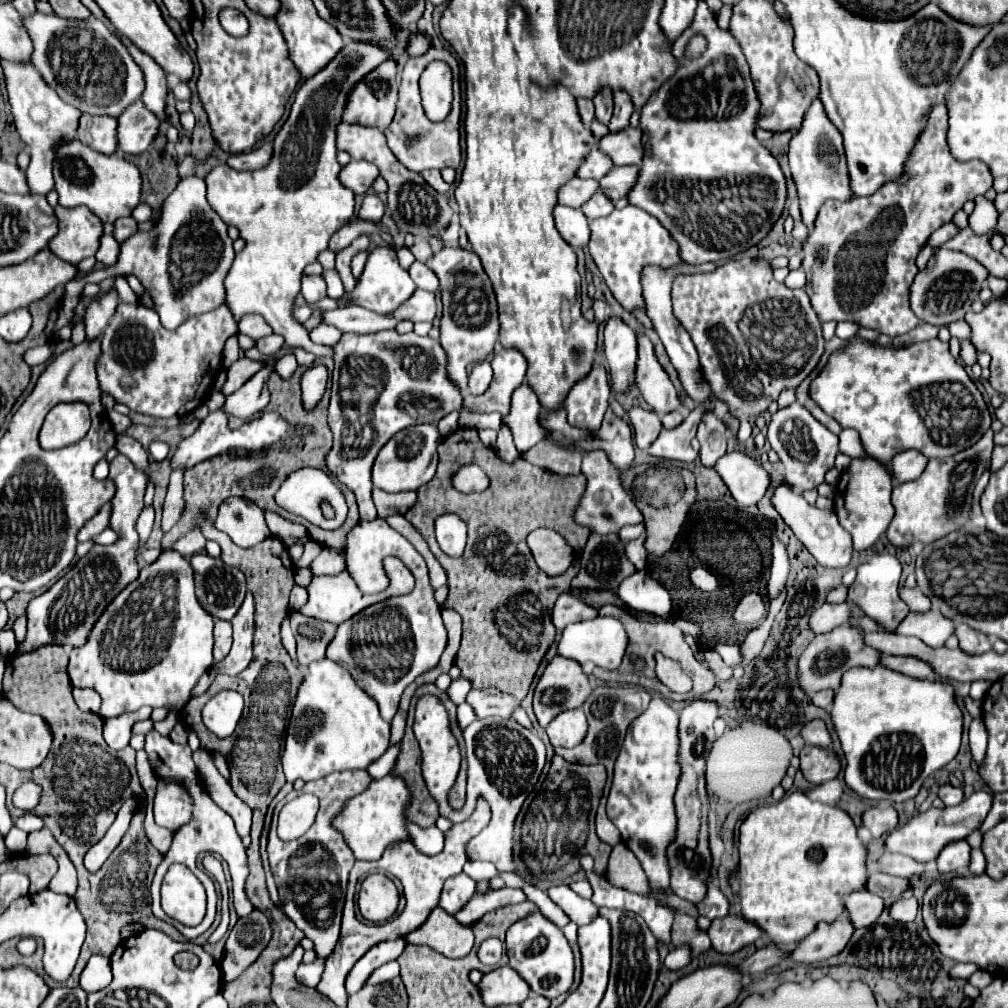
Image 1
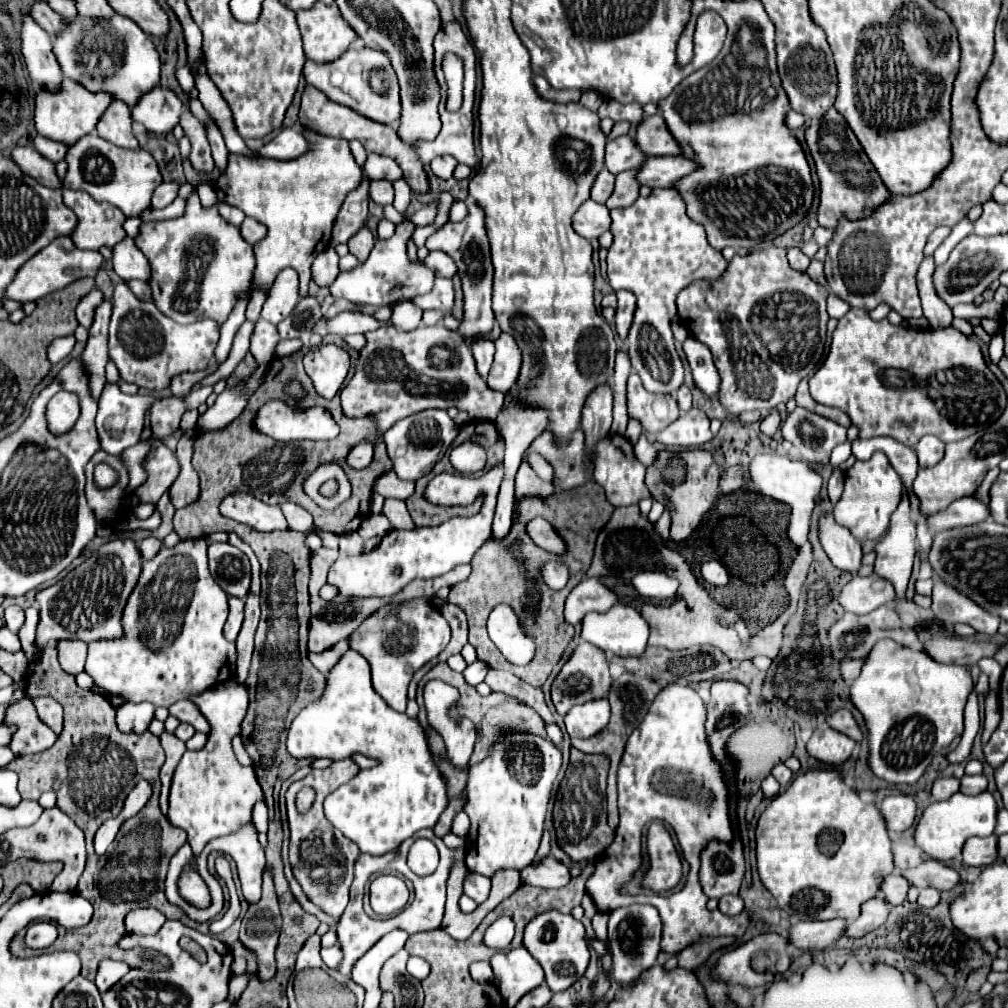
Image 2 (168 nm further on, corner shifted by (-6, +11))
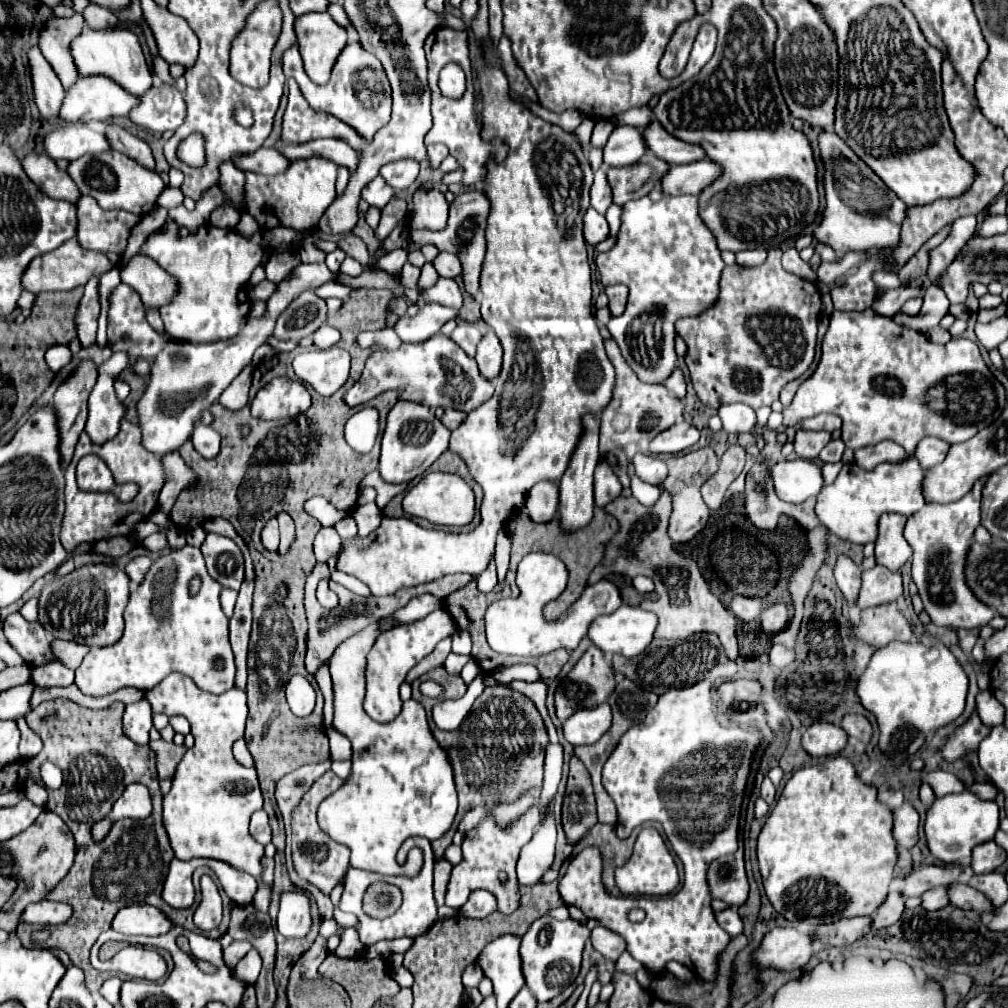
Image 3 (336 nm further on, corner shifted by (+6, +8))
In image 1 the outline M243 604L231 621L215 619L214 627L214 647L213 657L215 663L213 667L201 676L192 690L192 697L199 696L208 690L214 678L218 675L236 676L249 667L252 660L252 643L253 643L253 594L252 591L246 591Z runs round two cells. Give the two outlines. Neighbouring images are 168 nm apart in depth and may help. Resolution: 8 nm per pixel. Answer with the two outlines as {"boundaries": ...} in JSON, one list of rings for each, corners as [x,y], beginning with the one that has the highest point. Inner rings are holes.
{"boundaries":[[[[246,591],[243,604],[233,619],[232,623],[232,648],[227,657],[213,663],[213,667],[201,676],[192,690],[192,697],[199,696],[208,690],[214,678],[218,675],[236,676],[249,667],[252,660],[253,643],[253,594]]],[[[215,619],[213,657],[219,662],[228,656],[232,648],[232,623]]]]}

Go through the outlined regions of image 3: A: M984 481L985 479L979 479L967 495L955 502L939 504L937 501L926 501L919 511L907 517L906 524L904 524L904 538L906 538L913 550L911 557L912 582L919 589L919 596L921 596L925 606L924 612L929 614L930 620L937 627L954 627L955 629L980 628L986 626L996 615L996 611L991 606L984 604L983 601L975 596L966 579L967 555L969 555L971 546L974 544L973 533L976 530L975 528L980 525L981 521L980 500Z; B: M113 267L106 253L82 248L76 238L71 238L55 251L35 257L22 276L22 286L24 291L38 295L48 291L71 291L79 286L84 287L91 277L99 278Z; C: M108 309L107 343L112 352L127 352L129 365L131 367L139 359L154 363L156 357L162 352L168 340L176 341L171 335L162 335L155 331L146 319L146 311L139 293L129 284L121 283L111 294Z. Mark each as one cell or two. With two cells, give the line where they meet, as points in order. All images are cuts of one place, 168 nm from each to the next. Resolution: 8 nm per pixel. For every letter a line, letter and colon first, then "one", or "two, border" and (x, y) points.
A: one
B: one
C: one

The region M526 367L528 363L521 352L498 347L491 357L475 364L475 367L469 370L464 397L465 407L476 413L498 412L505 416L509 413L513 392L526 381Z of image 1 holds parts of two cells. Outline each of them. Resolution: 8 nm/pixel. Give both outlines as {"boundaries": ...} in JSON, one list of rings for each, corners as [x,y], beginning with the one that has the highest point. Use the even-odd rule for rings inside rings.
{"boundaries":[[[[498,347],[492,353],[490,364],[493,370],[492,384],[484,394],[470,395],[465,392],[464,405],[476,413],[509,413],[510,402],[516,388],[526,381],[525,356],[512,349]]],[[[489,358],[475,364],[475,367],[472,367],[468,373],[466,392],[470,395],[484,394],[492,384],[493,374]]]]}

